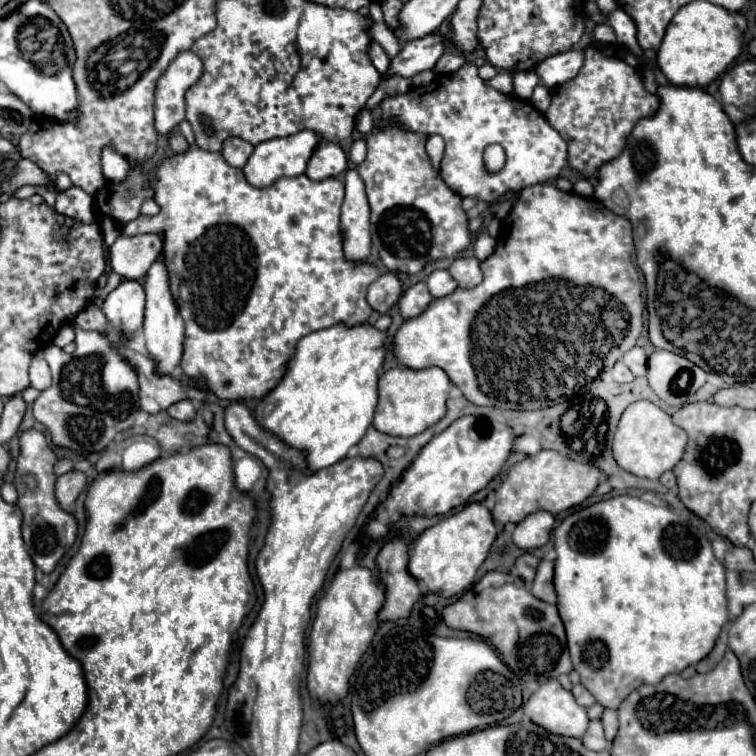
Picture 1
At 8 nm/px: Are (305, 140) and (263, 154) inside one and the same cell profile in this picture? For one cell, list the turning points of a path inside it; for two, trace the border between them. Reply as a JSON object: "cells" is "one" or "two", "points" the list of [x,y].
{"cells":"one","points":[[263,149]]}

